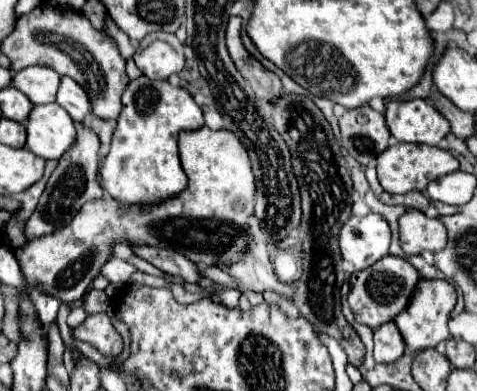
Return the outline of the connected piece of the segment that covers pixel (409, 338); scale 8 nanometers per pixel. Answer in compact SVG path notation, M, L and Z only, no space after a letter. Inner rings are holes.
M420 279L418 287L416 287L416 295L412 297L412 303L408 303L406 311L402 311L394 319L406 347L418 353L418 351L436 347L440 341L446 341L450 337L448 319L450 319L450 311L454 309L454 305L456 305L456 291L448 281Z

